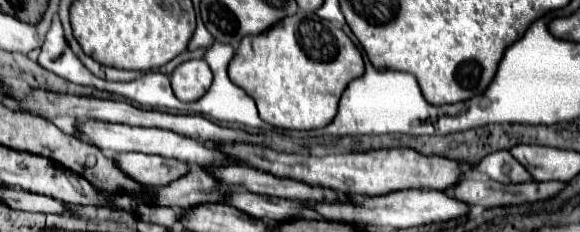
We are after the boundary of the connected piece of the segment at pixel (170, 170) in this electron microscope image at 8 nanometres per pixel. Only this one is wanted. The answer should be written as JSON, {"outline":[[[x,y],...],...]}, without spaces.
{"outline":[[[118,154],[114,156],[114,162],[136,182],[154,188],[168,186],[170,182],[190,172],[190,166],[186,166],[186,162],[150,154]]]}

